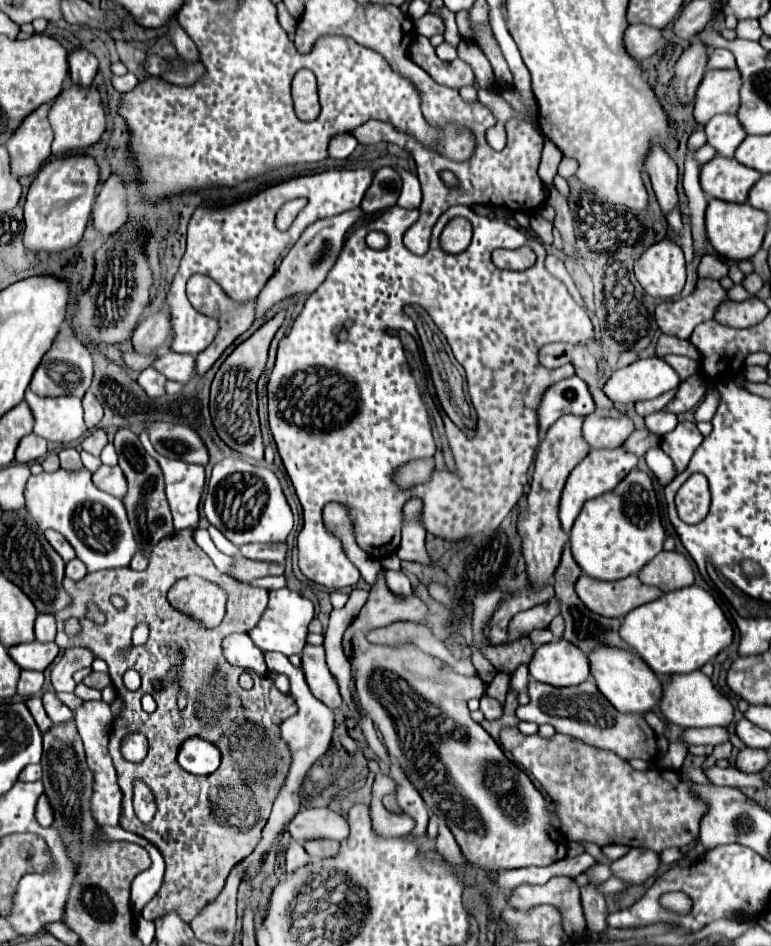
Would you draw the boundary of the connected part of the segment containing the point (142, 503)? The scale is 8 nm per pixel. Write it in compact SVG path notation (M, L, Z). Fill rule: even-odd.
M119 429L115 435L115 449L119 453L119 467L123 469L125 479L129 483L129 491L123 497L123 505L127 509L129 523L133 527L133 533L139 545L139 551L131 561L131 569L143 571L149 563L149 553L155 547L155 543L159 543L165 535L173 531L171 515L163 515L163 511L169 511L169 505L163 493L163 475L161 475L161 469L157 467L157 461L151 455L147 455L143 445L139 443L139 437L133 431Z

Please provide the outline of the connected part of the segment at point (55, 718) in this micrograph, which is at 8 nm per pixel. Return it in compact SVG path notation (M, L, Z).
M53 691L43 695L43 707L53 723L67 723L73 719L73 711L67 705L63 705Z

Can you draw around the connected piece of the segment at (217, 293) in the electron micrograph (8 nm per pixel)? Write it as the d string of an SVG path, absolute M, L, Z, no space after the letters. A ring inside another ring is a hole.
M193 275L193 277L189 279L189 283L187 283L187 297L189 297L189 301L191 301L191 305L193 305L195 309L199 309L199 311L205 313L205 315L217 317L219 323L221 323L221 329L219 329L219 333L217 333L217 339L215 339L205 351L201 351L201 353L197 355L195 371L197 371L197 375L205 375L205 373L213 367L213 363L223 355L223 351L225 351L239 335L243 335L243 333L251 327L255 301L253 301L253 303L245 303L245 305L233 303L233 301L221 291L221 287L219 287L213 279L209 279L209 277L205 277L205 275Z

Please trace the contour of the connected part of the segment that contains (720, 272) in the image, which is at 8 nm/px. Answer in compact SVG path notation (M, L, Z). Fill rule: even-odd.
M715 253L713 255L705 255L699 263L699 275L701 277L709 277L709 279L723 279L727 277L729 273L729 267L723 259L719 259Z

